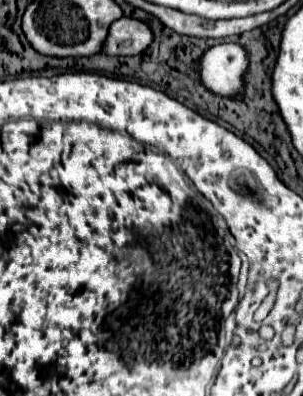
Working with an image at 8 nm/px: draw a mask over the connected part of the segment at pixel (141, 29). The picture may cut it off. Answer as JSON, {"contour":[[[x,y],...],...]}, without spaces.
{"contour":[[[121,17],[111,23],[109,35],[101,45],[101,53],[105,55],[139,55],[143,49],[149,47],[153,41],[153,33],[147,23],[131,19],[131,17]]]}

